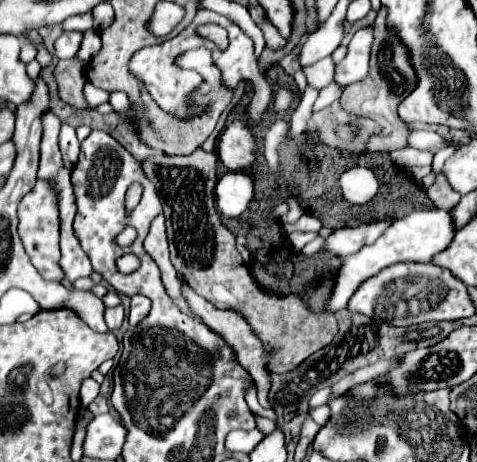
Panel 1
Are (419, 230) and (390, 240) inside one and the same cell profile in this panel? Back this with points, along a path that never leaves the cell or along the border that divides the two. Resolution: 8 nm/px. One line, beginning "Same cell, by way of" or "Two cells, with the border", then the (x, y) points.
Same cell, by way of (404, 233)

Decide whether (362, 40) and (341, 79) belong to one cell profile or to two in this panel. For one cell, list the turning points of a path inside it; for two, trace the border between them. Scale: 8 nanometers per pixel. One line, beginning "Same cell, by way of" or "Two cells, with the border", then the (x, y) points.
Same cell, by way of (351, 63)

